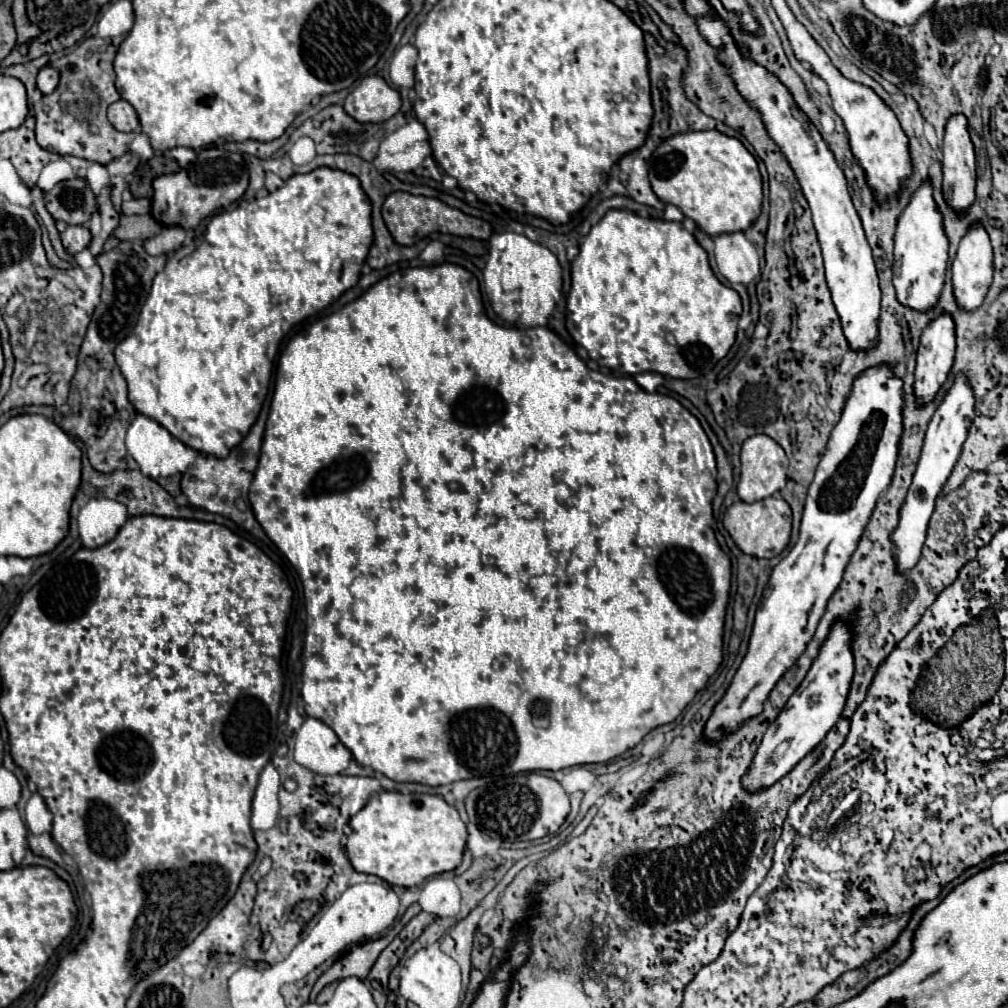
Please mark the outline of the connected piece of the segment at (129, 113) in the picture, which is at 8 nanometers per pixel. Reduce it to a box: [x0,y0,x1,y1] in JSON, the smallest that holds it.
[108,99,140,133]

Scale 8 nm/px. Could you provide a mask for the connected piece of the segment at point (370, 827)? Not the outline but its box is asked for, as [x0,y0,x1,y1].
[346,793,468,887]

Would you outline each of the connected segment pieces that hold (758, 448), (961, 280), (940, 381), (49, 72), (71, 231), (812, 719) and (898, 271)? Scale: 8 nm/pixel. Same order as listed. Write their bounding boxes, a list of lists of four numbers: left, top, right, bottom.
[[738,435,788,503],[952,225,994,313],[914,315,954,405],[38,65,58,95],[60,225,92,255],[744,621,854,791],[892,181,948,313]]

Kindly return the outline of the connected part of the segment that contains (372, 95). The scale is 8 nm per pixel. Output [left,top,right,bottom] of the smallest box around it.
[344,75,400,123]

